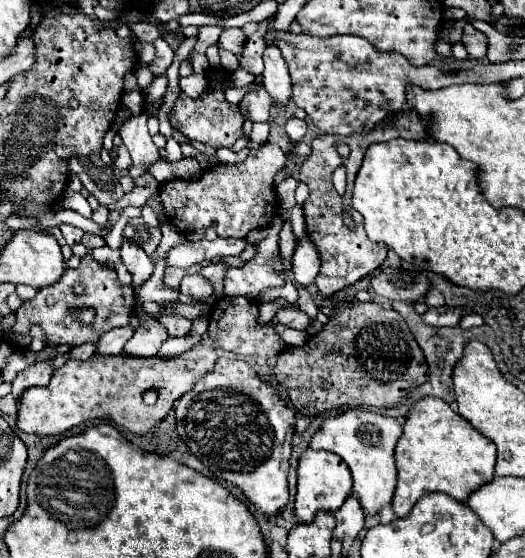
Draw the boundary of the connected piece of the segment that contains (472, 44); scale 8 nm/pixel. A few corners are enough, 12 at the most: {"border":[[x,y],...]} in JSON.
{"border":[[469,22],[463,44],[471,58],[487,54],[487,36]]}

